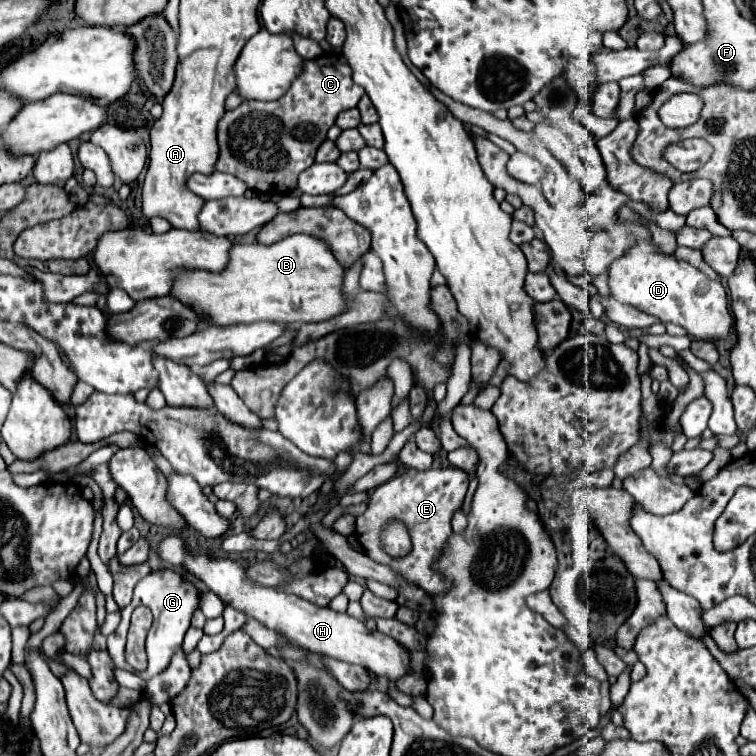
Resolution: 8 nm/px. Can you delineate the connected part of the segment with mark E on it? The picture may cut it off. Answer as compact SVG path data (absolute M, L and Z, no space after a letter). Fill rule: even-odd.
M407 469L405 473L389 479L389 483L383 483L373 491L373 495L369 497L367 511L357 517L355 537L361 543L369 559L391 567L399 577L403 577L411 585L421 587L425 593L439 595L447 591L447 583L443 583L443 579L439 579L439 575L431 571L431 563L435 561L435 555L439 555L447 537L453 533L451 515L455 509L461 507L465 493L467 493L467 473L465 471L459 471L459 469L409 471ZM393 517L401 519L407 525L411 543L413 543L413 549L401 559L391 559L389 555L385 555L379 543L379 533L381 533L383 523Z

